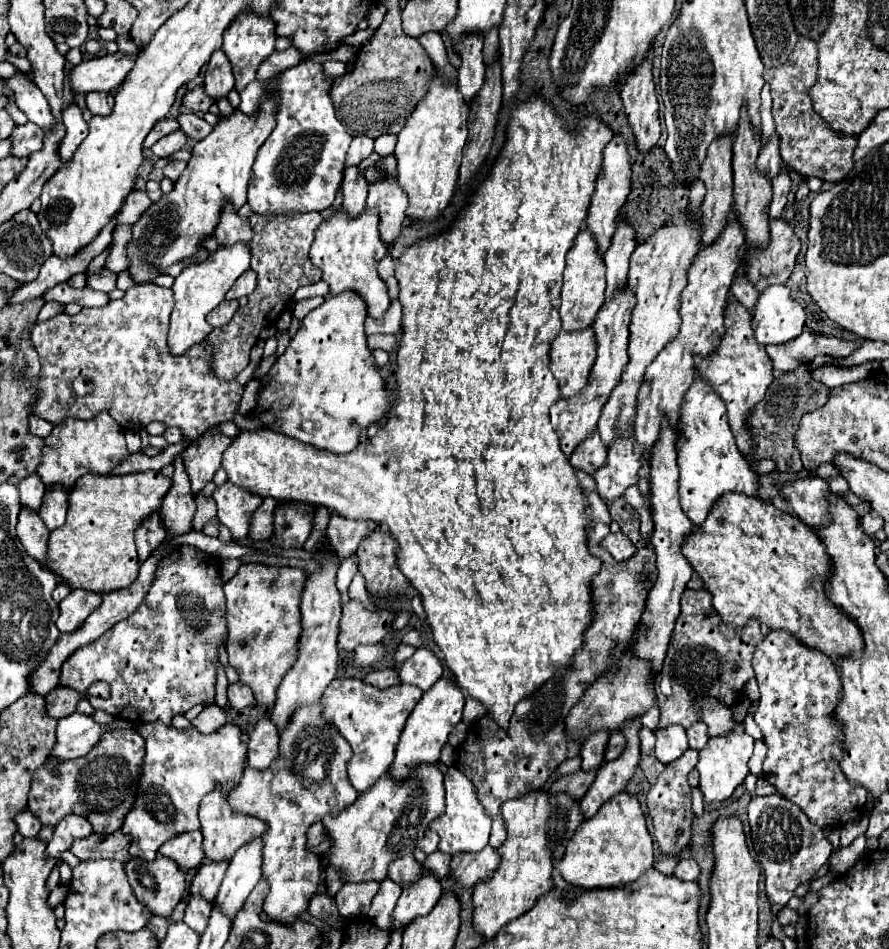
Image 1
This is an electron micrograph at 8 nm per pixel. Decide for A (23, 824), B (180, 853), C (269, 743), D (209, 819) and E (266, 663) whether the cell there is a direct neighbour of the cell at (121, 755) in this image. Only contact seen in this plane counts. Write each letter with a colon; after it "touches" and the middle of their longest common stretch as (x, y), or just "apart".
A: touches (35, 817)
B: apart
C: apart
D: apart
E: apart

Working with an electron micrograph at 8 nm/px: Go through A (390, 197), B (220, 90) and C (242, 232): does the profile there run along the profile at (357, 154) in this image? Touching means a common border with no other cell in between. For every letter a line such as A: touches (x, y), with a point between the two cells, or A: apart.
A: apart
B: apart
C: apart

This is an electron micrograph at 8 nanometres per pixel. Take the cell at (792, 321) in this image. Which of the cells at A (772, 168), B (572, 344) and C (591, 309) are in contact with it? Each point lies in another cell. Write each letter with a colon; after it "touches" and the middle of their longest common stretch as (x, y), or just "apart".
A: apart
B: apart
C: apart

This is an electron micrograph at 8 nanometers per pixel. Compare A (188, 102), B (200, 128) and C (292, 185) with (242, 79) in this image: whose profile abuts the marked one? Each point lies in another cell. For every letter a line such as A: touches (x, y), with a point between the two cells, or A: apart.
A: apart
B: apart
C: touches (247, 84)

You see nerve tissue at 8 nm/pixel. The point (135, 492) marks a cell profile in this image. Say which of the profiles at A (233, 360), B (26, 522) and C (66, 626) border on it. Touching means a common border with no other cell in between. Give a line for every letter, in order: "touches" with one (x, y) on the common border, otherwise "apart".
A: apart
B: touches (47, 548)
C: touches (87, 590)

